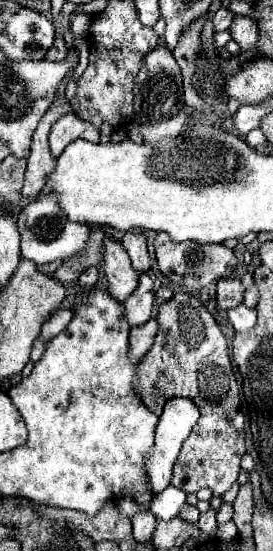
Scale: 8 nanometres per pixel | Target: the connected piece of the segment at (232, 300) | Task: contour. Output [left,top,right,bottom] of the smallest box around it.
[218,278,244,310]

